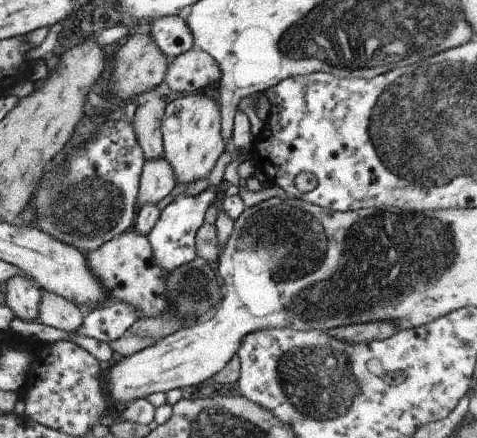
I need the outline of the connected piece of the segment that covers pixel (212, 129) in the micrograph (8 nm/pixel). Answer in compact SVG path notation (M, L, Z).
M189 94L174 99L165 106L161 120L163 157L172 167L177 184L190 185L199 179L207 179L220 156L225 152L221 137L221 116L218 100L206 95Z

